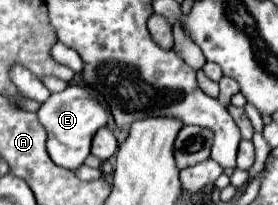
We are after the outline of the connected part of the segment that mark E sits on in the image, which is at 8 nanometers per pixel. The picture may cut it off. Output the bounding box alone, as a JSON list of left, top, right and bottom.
[38,84,108,170]

